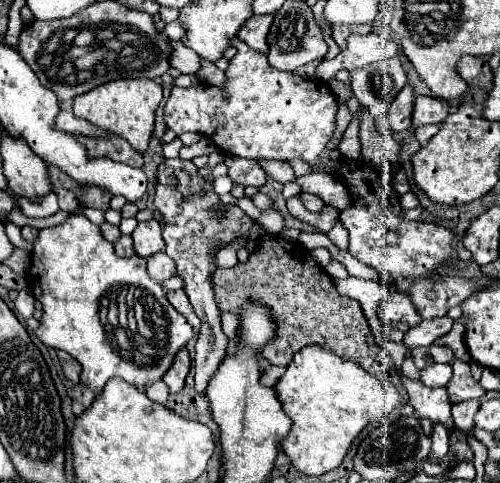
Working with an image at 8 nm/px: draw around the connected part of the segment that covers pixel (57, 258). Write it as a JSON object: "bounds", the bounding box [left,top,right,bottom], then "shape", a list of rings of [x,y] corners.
{"bounds":[26,215,194,393],"shape":[[[70,215],[62,225],[40,231],[30,255],[30,271],[26,281],[36,301],[42,303],[42,319],[34,331],[36,337],[46,347],[54,345],[54,349],[62,349],[76,357],[82,365],[82,383],[94,393],[100,393],[110,377],[122,377],[136,389],[142,389],[150,381],[162,379],[172,365],[176,351],[194,335],[192,325],[184,319],[184,315],[168,303],[162,285],[148,277],[146,259],[136,255],[130,259],[118,257],[112,243],[102,237],[100,227],[90,223],[84,215]]]}

